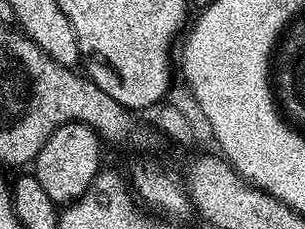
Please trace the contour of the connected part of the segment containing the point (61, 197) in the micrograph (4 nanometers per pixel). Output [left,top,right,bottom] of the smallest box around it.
[33,122,101,204]

